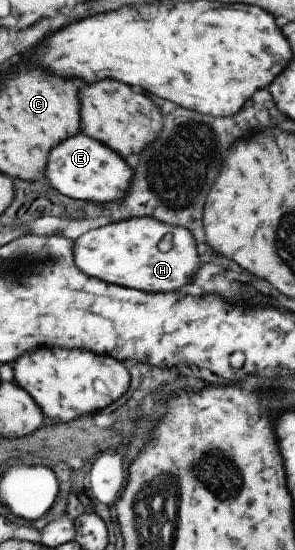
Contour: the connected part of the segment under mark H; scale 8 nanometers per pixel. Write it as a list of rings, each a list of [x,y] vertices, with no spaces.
[[[150,217],[127,218],[89,230],[74,240],[72,256],[74,266],[86,276],[142,292],[174,292],[192,278],[200,260],[189,230]]]

